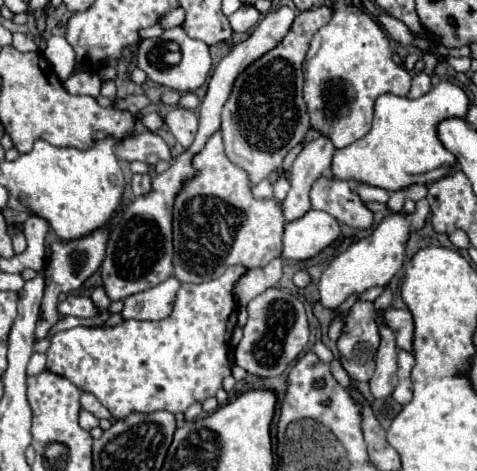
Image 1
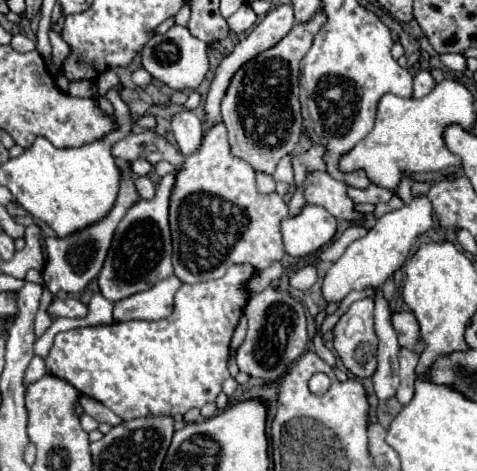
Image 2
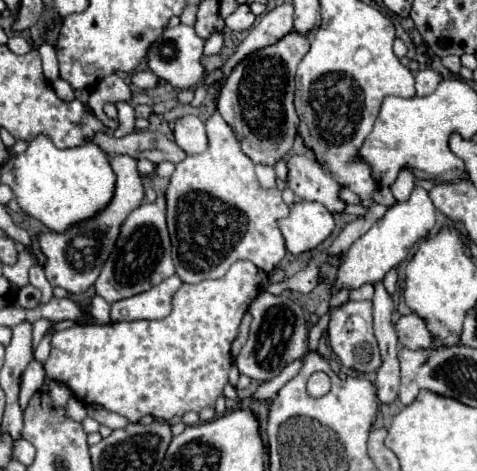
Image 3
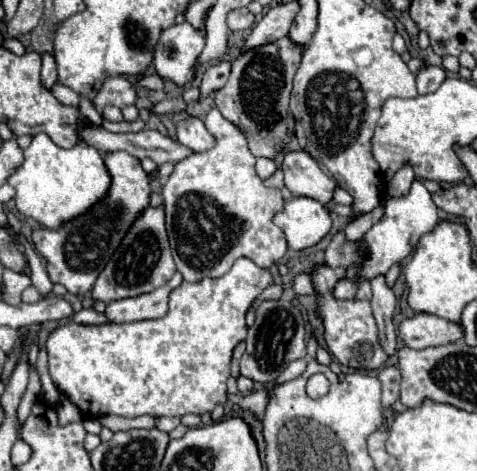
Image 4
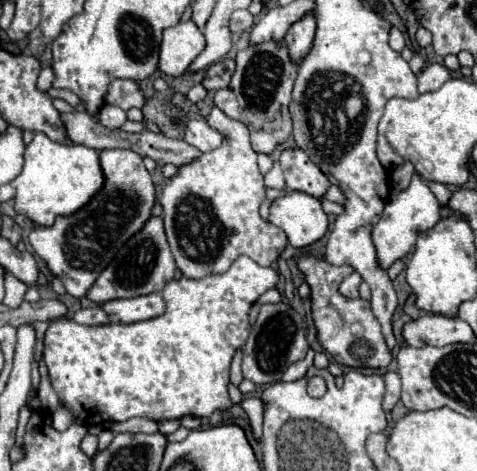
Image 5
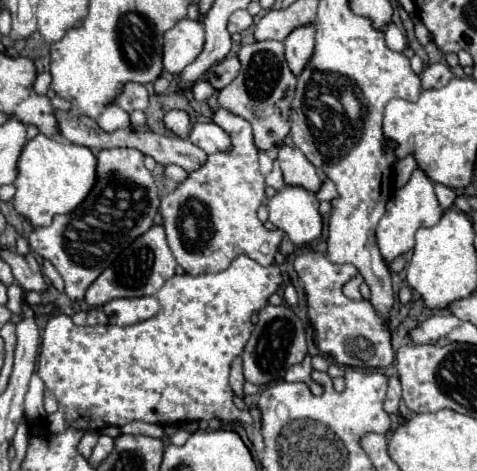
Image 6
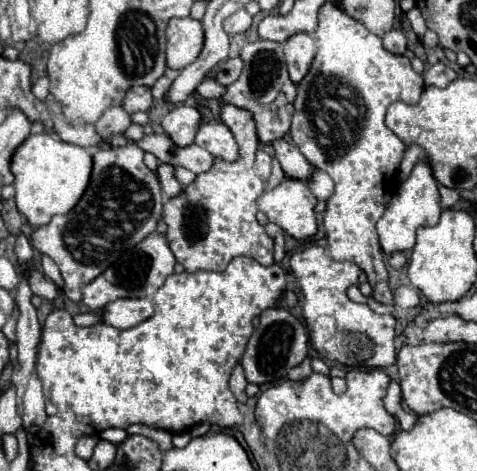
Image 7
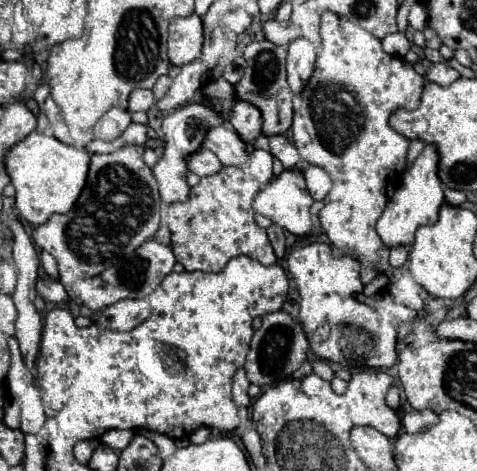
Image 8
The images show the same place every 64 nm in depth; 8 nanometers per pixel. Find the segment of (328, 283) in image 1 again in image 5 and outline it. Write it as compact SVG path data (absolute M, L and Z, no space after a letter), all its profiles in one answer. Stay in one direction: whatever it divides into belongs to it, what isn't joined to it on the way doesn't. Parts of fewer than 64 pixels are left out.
M414 174L408 190L392 195L386 200L384 214L372 228L372 242L376 248L380 268L388 270L396 260L404 258L414 248L416 236L436 226L438 220L440 220L440 202L430 192L430 188L420 180L420 176Z

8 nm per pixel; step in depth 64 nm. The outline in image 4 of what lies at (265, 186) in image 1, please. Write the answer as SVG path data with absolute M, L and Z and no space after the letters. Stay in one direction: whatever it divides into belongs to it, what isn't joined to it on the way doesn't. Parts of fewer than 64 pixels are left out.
M260 158L260 164L256 164L256 172L258 172L258 176L262 180L266 180L276 172L276 164L272 160L268 160L268 158Z

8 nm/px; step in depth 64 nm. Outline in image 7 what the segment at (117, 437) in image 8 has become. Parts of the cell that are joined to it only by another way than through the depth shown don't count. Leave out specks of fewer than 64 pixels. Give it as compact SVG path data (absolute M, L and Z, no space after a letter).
M106 428L106 430L100 434L100 438L110 440L112 444L120 444L126 436L128 436L128 434L126 434L126 430L122 430L122 428Z

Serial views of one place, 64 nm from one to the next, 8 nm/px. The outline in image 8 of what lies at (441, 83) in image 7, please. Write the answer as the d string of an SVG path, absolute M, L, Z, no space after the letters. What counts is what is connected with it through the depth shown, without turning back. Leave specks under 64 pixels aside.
M432 64L426 72L426 80L434 82L438 86L450 86L458 78L456 70L450 68L448 64Z

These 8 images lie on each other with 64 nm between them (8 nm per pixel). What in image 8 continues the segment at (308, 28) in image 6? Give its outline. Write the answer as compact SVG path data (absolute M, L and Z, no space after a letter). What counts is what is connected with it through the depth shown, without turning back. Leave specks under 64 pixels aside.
M296 38L286 46L286 74L288 84L294 92L298 92L308 76L312 74L314 60L316 60L316 46L310 40Z

